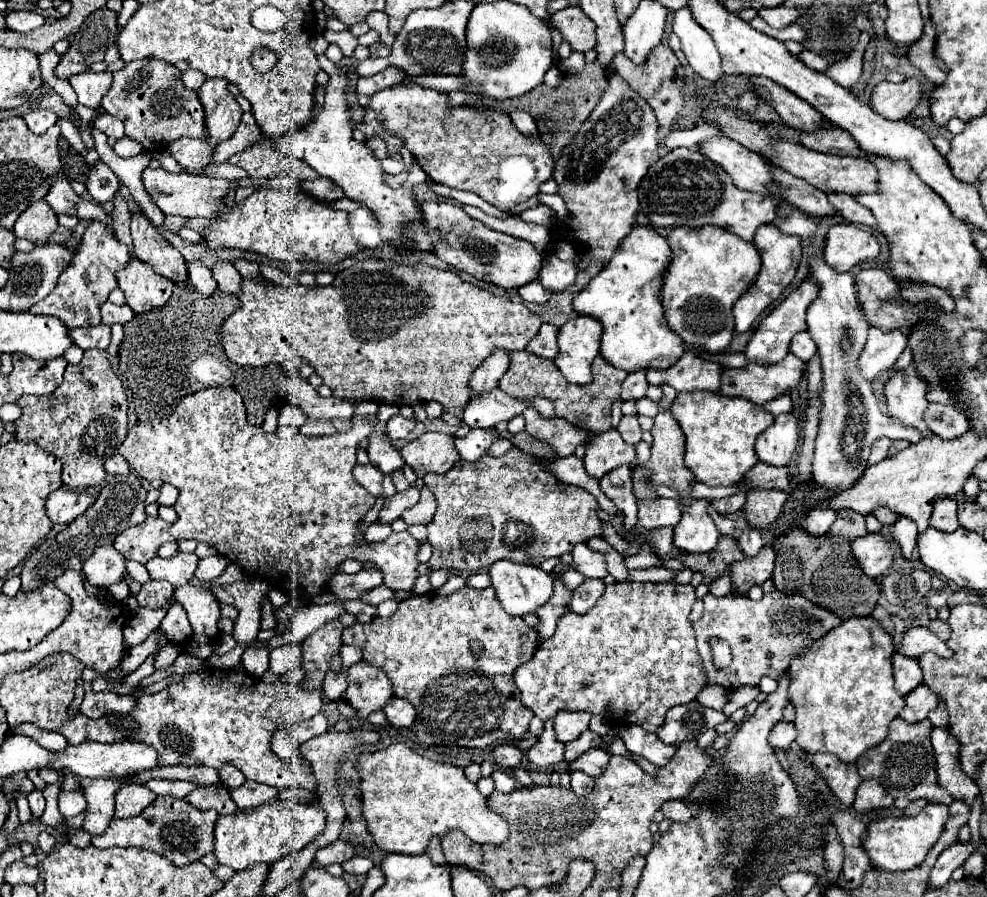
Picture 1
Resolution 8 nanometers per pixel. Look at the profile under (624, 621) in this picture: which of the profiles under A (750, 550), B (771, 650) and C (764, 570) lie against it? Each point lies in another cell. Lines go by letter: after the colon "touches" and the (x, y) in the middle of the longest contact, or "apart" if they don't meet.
A: apart
B: touches (699, 653)
C: apart

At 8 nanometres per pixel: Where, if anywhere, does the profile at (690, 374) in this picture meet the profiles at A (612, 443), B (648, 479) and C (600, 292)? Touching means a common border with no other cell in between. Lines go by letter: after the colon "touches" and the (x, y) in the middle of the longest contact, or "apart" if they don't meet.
A: apart
B: touches (671, 386)
C: touches (668, 367)

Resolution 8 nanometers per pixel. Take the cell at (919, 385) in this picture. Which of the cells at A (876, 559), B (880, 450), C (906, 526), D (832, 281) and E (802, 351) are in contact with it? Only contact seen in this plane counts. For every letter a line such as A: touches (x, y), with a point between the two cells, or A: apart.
A: apart
B: apart
C: apart
D: touches (908, 425)
E: apart

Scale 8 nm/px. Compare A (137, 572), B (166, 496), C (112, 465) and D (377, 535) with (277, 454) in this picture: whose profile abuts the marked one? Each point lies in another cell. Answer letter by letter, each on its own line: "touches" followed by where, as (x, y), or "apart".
A: touches (135, 561)
B: touches (176, 488)
C: touches (126, 460)
D: touches (377, 541)

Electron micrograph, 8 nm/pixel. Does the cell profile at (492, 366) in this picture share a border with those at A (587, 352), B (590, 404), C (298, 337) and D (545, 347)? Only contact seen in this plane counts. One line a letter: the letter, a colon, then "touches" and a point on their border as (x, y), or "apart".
A: apart
B: touches (505, 370)
C: touches (479, 366)
D: apart

